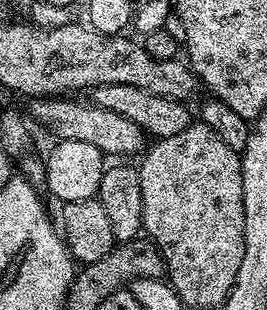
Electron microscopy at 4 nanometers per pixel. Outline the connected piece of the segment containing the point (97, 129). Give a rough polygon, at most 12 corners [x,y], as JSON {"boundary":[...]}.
{"boundary":[[51,96],[29,117],[103,155],[144,150],[144,131],[108,108]]}

